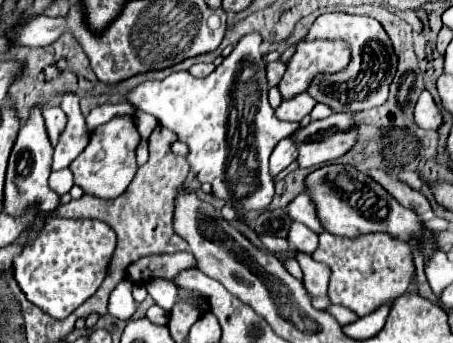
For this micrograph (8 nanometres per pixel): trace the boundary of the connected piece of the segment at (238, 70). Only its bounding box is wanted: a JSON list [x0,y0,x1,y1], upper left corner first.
[127,34,299,212]

